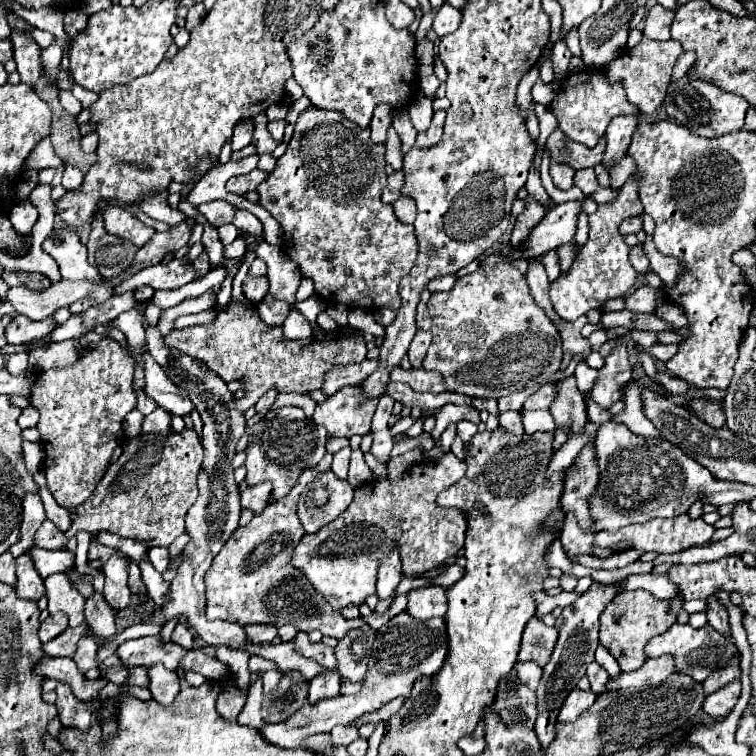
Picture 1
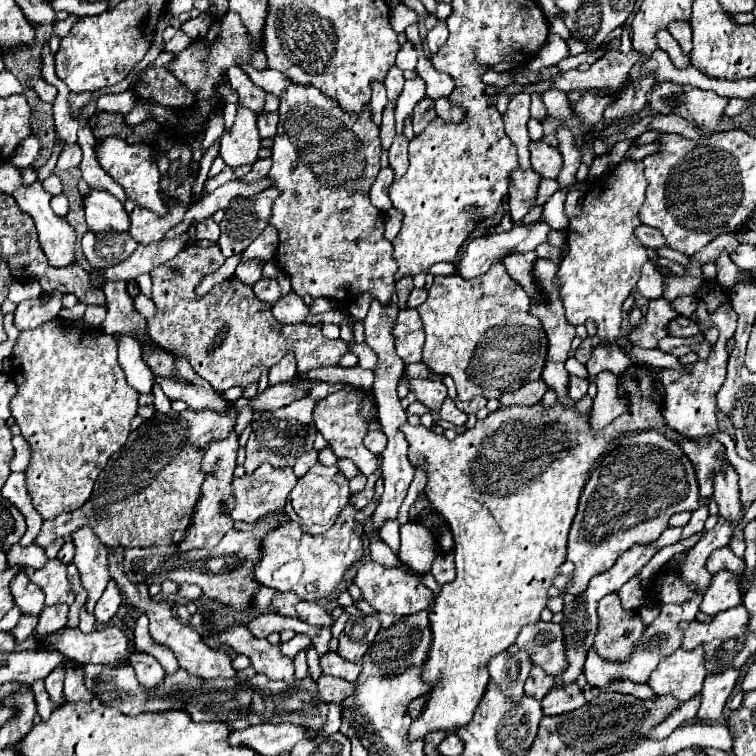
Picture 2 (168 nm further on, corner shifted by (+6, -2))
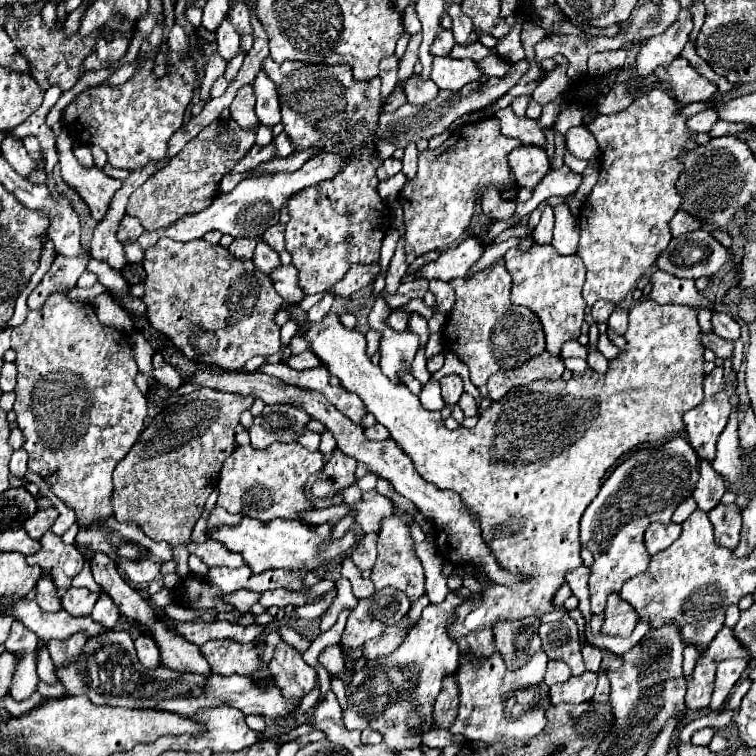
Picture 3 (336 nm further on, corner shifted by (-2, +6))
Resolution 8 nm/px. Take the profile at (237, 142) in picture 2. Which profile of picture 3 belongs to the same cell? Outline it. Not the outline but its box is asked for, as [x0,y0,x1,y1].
[231,87,257,129]

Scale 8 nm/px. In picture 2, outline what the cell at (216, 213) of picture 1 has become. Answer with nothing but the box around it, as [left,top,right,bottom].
[269,85,397,303]

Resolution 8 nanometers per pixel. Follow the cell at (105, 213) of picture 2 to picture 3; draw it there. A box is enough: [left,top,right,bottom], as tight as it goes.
[55,129,123,221]

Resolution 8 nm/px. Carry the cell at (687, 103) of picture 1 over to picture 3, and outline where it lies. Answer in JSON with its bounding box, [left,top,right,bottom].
[653,59,717,103]

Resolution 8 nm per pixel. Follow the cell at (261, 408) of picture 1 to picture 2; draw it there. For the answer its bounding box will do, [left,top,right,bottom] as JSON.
[269,355,297,387]

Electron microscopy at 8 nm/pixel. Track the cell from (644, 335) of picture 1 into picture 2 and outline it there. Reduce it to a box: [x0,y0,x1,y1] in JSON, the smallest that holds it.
[657,335,703,357]

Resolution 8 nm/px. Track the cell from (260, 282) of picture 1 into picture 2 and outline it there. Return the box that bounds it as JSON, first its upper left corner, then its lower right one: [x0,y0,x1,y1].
[233,261,263,287]

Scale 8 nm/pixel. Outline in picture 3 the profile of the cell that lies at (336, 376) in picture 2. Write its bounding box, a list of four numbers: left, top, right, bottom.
[281,351,321,369]

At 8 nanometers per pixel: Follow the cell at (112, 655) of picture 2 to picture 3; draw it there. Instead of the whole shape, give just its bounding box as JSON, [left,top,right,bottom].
[5,599,105,639]

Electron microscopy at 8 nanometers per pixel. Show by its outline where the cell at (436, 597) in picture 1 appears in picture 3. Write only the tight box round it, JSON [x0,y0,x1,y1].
[371,507,425,603]

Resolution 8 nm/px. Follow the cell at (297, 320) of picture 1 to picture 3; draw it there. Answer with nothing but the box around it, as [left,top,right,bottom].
[269,265,303,303]

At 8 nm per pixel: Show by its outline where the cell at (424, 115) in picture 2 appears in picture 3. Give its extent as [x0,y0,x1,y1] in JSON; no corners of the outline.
[401,75,439,105]

